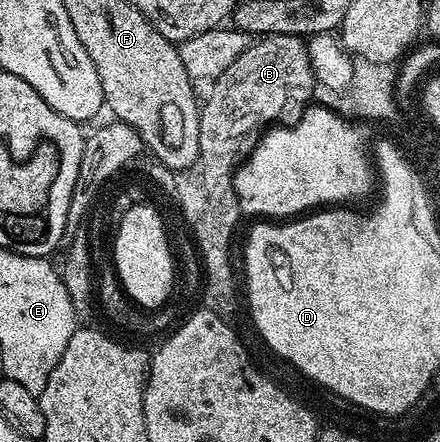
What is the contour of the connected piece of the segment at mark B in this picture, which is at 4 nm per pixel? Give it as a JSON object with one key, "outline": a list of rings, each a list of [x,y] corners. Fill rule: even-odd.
{"outline":[[[265,35],[257,38],[231,63],[230,69],[214,80],[211,87],[208,100],[203,100],[200,108],[198,167],[204,170],[202,178],[206,191],[218,193],[230,183],[229,176],[224,176],[223,171],[235,172],[247,156],[250,150],[247,135],[275,124],[279,120],[276,118],[287,107],[299,108],[311,100],[308,98],[312,95],[314,80],[308,64],[307,44],[296,35]]]}

